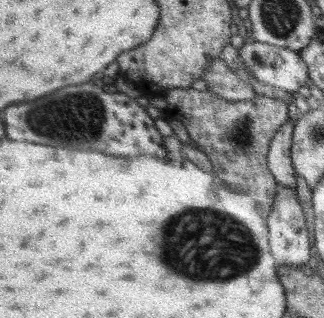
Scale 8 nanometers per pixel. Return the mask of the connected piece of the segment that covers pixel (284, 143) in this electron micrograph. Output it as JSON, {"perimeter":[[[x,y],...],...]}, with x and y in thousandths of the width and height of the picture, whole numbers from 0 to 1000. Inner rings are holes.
{"perimeter":[[[895,381],[864,403],[827,491],[846,566],[855,566],[861,588],[883,585],[898,597],[914,594],[914,550],[895,491],[907,390],[907,381]]]}

